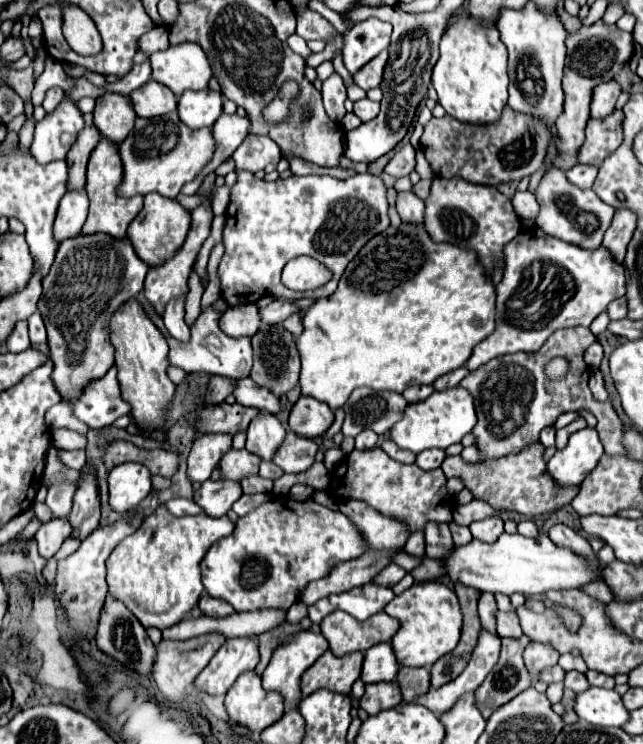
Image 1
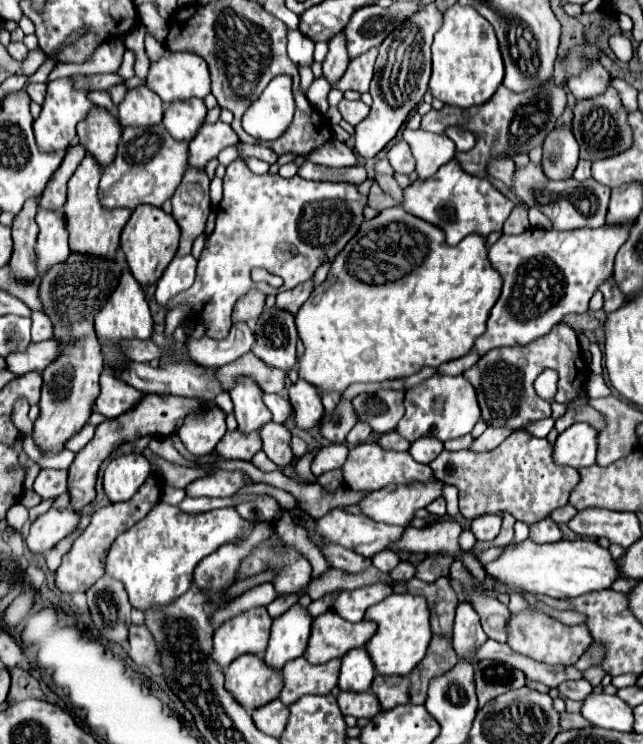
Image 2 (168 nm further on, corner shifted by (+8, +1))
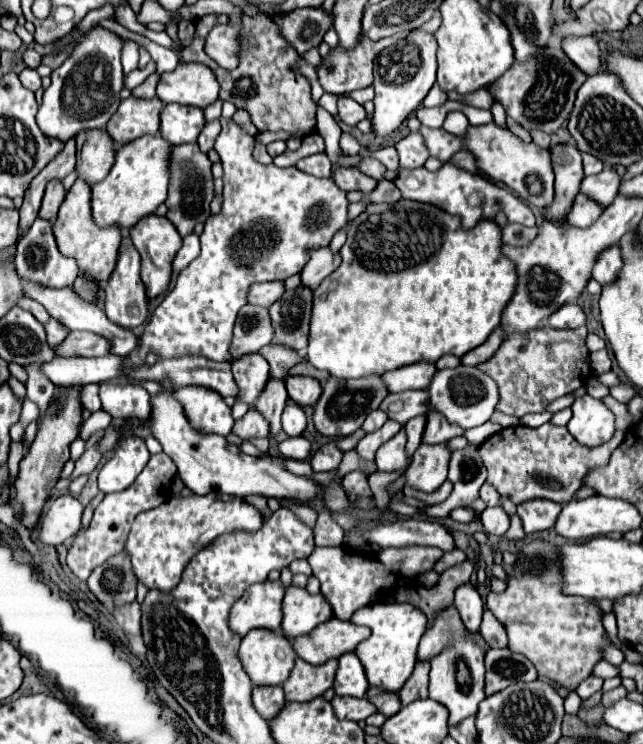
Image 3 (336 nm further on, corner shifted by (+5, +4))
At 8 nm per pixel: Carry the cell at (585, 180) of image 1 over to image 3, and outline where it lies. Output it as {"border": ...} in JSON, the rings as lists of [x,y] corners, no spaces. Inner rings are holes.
{"border":[[[583,154],[583,170],[585,170],[585,176],[591,176],[591,174],[599,174],[603,170],[603,162],[599,162],[595,156],[591,154]]]}

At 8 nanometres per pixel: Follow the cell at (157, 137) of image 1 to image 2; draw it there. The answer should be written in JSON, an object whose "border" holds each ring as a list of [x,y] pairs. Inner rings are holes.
{"border":[[[162,123],[150,127],[124,127],[116,159],[104,167],[100,179],[100,203],[108,209],[134,209],[140,203],[162,207],[182,181],[188,167],[188,141],[176,141]]]}

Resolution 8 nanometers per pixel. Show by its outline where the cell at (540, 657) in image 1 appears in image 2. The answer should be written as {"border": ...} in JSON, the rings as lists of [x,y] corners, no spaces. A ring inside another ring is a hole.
{"border":[[[530,607],[530,611],[520,613],[520,615],[512,615],[510,623],[508,623],[508,645],[516,651],[516,653],[524,653],[536,661],[548,663],[548,665],[572,665],[576,663],[582,653],[588,649],[588,643],[592,643],[588,629],[584,625],[562,625],[560,621],[536,611],[534,607]]]}

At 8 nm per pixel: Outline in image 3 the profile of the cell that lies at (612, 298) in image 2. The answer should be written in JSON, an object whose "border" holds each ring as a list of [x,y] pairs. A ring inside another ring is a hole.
{"border":[[[611,246],[611,248],[605,248],[597,260],[595,260],[595,266],[593,266],[593,278],[599,282],[599,284],[609,284],[615,280],[615,276],[619,274],[623,266],[623,260],[621,260],[621,250],[617,246]]]}

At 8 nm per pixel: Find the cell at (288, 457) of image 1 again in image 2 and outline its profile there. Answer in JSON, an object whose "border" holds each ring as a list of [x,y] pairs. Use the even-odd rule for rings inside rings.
{"border":[[[268,423],[262,431],[260,431],[260,439],[262,439],[262,451],[280,467],[284,469],[286,465],[290,465],[294,461],[294,453],[290,447],[290,431],[280,425],[280,423]]]}

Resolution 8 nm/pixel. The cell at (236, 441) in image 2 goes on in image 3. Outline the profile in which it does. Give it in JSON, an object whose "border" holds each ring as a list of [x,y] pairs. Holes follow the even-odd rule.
{"border":[[[251,408],[241,420],[235,420],[233,434],[237,434],[243,440],[249,440],[253,436],[267,438],[269,436],[269,422],[263,418],[261,412],[257,412],[255,408]]]}

